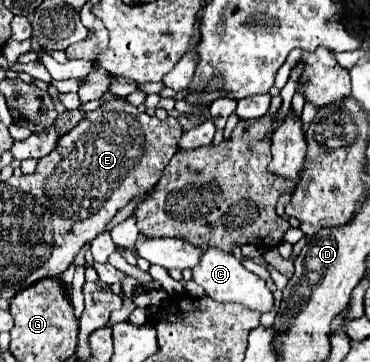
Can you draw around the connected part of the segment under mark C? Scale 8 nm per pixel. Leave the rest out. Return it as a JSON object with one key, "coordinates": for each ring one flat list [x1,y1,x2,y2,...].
{"coordinates":[[208,247,204,249,204,255,202,255,202,261,192,269,192,279,206,291,208,297,212,297,214,301,230,301,230,303,242,303,250,309,256,309,260,313,266,313,274,307,274,297,272,293,268,291,266,283,250,273,248,269,244,269,244,265,232,255,232,253,226,253,218,247]]}

